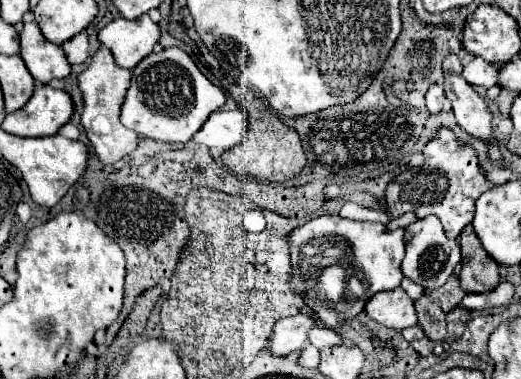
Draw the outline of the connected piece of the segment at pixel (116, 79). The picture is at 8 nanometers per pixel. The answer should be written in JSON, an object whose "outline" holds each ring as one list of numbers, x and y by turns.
{"outline":[[101,46,95,52,89,68,85,72,81,72,77,78,79,78,79,88,81,88,83,100,85,100,85,110,83,110,83,116,81,116,81,124,87,132,89,140,91,140,91,146,95,148,99,160,103,164,113,164,113,162,125,158,139,144,139,134,125,128,119,122,121,104,123,104,125,94,131,86,131,70,119,68,113,60,113,54,105,46]]}

